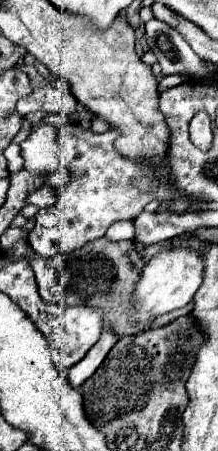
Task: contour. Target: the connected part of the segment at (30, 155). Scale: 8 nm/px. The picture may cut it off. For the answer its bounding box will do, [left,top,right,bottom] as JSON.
[21,121,59,171]

